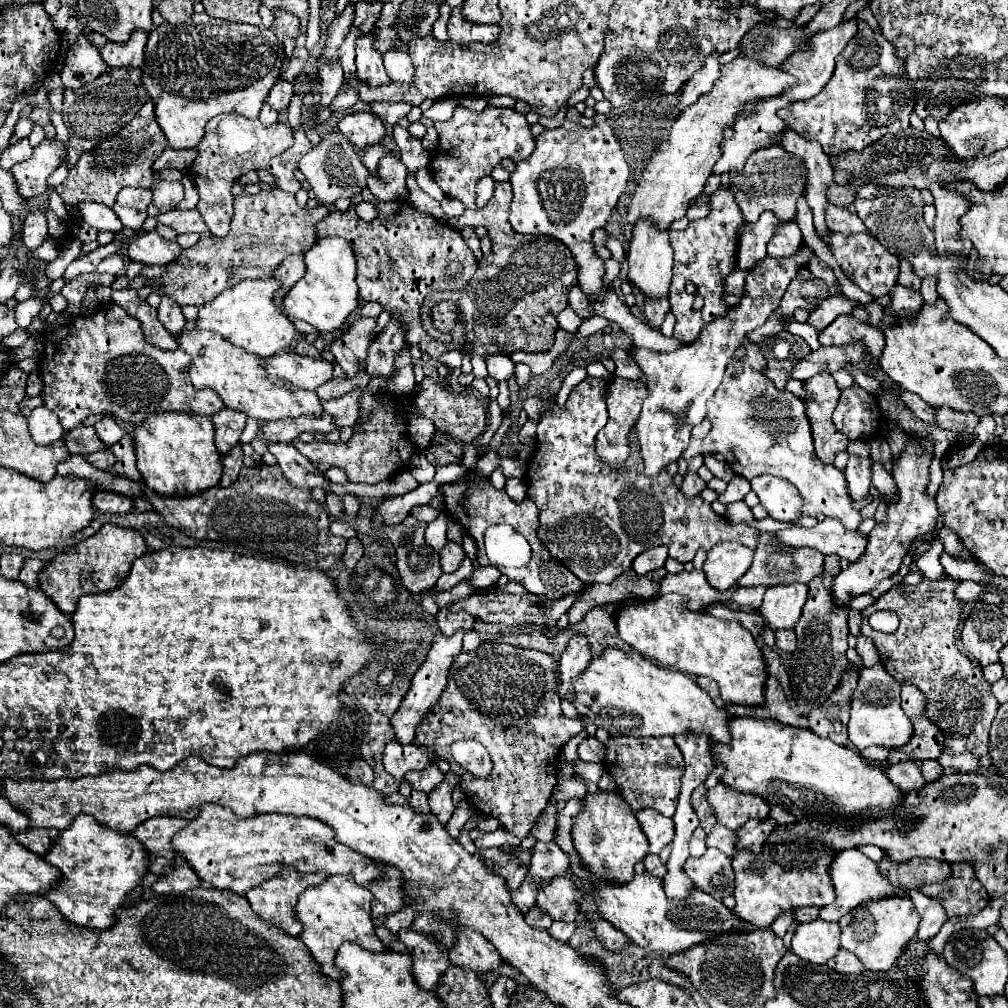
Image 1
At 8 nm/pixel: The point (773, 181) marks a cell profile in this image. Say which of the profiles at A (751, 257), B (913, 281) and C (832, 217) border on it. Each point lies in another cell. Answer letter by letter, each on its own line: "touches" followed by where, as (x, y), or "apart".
A: touches (762, 213)
B: apart
C: apart

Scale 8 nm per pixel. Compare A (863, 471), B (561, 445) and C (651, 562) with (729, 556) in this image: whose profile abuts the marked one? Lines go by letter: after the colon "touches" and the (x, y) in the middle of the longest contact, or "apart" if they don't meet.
A: apart
B: touches (733, 541)
C: apart

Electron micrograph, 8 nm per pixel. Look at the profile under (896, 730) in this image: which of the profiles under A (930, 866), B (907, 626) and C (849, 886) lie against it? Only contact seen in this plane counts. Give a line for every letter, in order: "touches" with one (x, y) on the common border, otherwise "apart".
A: apart
B: touches (889, 672)
C: apart

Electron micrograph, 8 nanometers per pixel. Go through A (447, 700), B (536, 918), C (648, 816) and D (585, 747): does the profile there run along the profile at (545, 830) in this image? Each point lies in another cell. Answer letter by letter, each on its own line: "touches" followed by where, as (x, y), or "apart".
A: touches (539, 816)
B: apart
C: apart
D: apart

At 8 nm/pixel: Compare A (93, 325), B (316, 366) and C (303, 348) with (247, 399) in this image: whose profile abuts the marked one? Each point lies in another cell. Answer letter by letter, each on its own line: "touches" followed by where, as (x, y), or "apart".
A: touches (193, 384)
B: touches (285, 379)
C: apart

